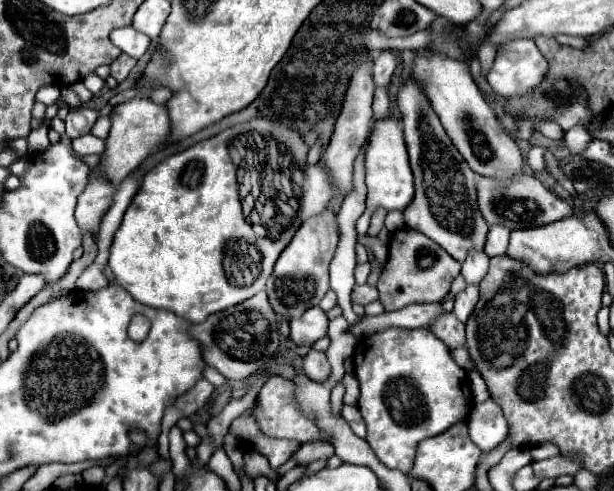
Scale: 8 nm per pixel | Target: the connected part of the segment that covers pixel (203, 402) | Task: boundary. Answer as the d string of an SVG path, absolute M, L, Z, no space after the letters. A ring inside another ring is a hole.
M200 379L196 383L196 387L192 387L188 393L184 393L180 399L176 399L176 403L172 407L168 407L164 419L161 421L161 433L158 438L159 455L170 460L169 455L169 431L178 423L178 419L182 417L192 417L194 413L198 413L202 407L206 407L212 399L212 383L208 383L206 379Z

